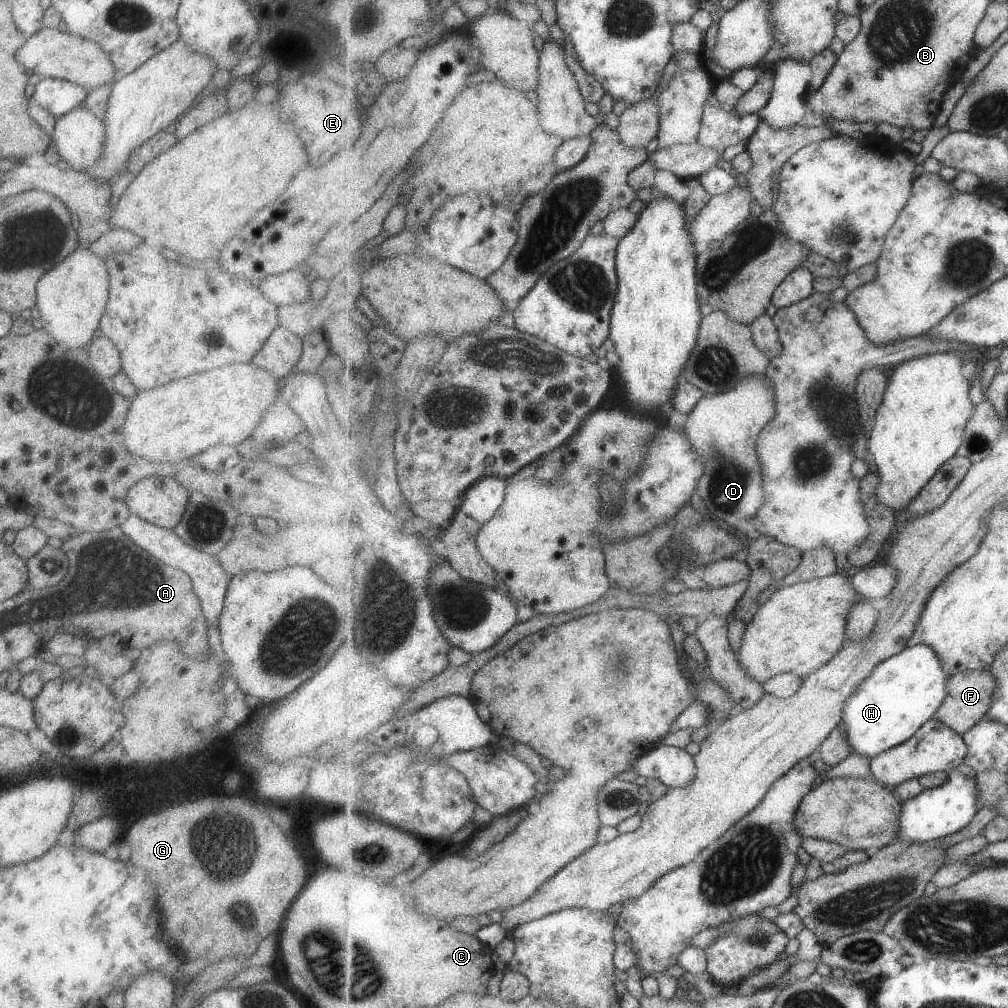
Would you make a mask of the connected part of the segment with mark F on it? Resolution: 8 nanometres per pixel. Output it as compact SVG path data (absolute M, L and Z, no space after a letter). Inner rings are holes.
M989 670L968 671L954 675L949 680L949 695L943 705L932 717L942 721L946 726L954 729L958 734L965 735L974 728L988 714L994 700L998 698L998 678Z

